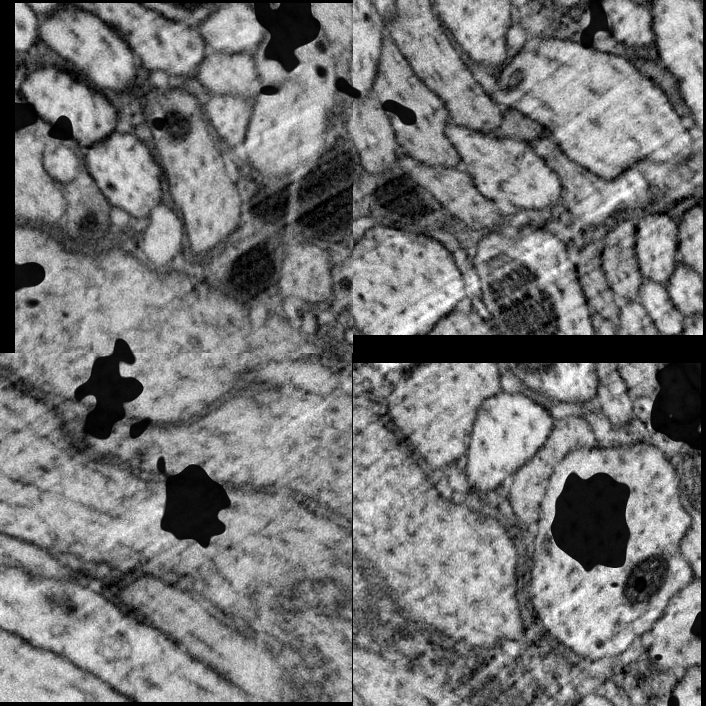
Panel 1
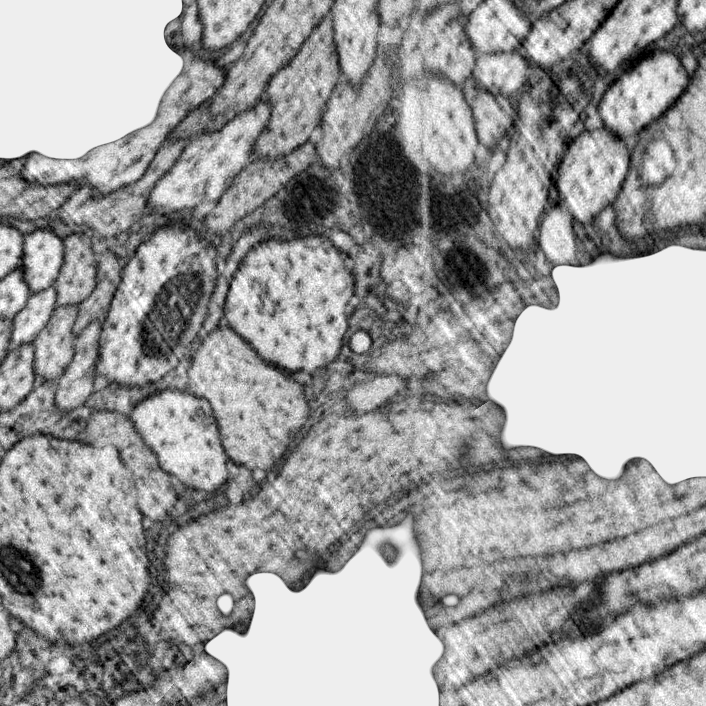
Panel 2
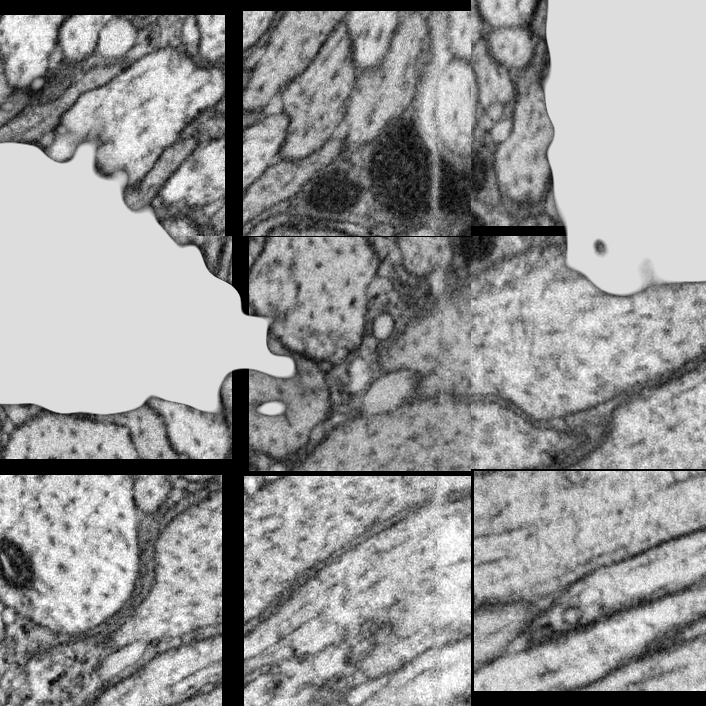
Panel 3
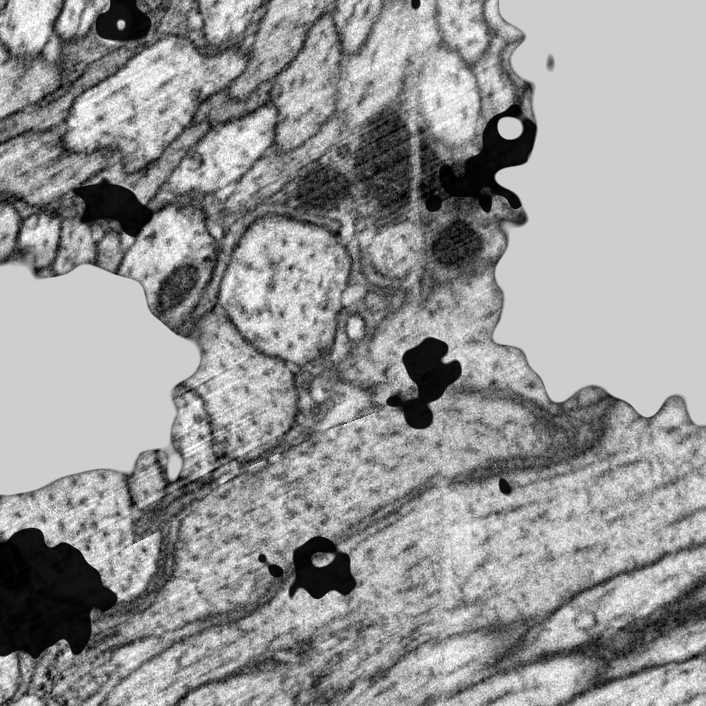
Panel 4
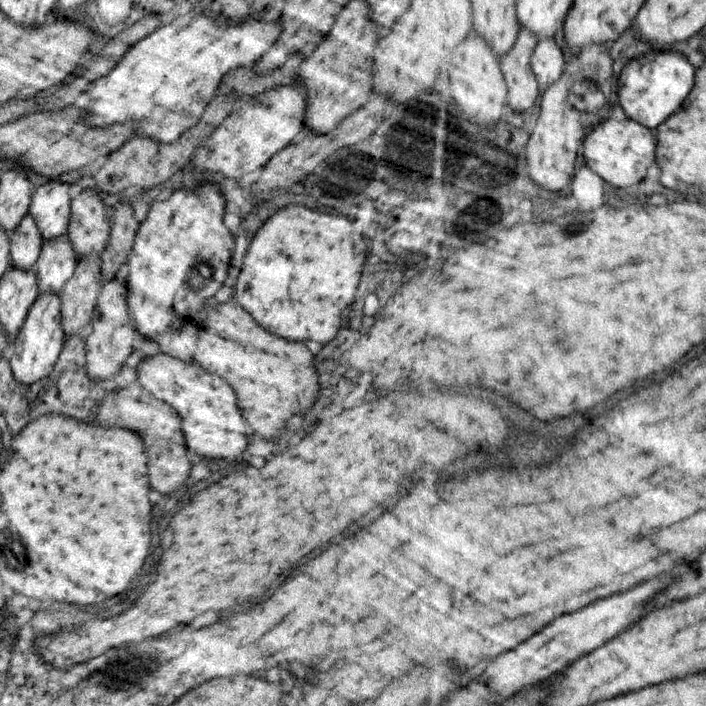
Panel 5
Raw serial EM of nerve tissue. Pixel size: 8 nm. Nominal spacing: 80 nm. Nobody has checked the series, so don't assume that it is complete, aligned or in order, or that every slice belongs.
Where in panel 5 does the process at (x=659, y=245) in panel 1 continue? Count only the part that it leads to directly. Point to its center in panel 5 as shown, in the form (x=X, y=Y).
(x=50, y=206)

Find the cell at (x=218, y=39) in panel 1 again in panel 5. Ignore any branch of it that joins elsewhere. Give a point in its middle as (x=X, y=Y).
(x=543, y=3)

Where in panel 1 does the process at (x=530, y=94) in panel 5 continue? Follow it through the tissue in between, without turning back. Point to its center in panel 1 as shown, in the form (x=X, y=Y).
(x=228, y=116)

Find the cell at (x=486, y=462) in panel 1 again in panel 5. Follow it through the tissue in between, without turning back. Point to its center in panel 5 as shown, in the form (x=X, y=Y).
(x=209, y=414)

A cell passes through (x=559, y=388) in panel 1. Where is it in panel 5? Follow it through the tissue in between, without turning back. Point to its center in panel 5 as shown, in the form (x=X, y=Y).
(x=181, y=253)

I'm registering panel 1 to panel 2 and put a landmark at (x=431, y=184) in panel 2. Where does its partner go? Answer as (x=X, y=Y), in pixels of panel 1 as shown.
(x=288, y=177)

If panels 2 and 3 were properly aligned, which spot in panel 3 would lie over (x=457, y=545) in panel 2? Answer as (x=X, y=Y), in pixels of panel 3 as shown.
(x=453, y=566)

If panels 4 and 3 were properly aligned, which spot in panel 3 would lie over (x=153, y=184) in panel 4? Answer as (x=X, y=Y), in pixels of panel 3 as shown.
(x=155, y=189)

